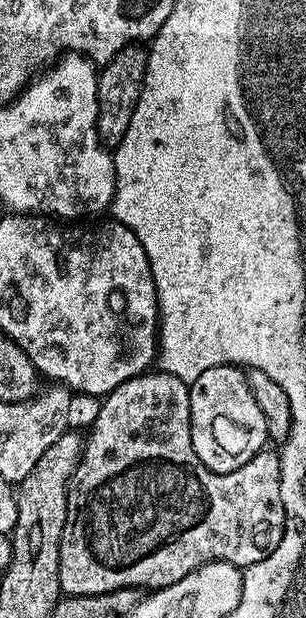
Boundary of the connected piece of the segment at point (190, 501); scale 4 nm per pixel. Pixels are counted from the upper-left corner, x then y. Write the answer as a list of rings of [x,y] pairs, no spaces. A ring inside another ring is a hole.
[[[144,371],[139,376],[121,383],[111,393],[102,398],[97,419],[91,425],[85,437],[83,458],[67,491],[67,518],[59,544],[59,588],[69,597],[92,597],[102,593],[112,593],[118,589],[137,589],[154,591],[164,589],[177,579],[185,579],[197,567],[214,561],[224,561],[230,565],[246,567],[265,559],[283,538],[283,504],[281,503],[281,483],[279,482],[279,455],[271,447],[264,447],[245,467],[237,467],[237,471],[214,473],[197,459],[193,451],[191,438],[191,412],[189,411],[189,395],[191,390],[188,382],[177,379],[172,373],[162,371]]]

